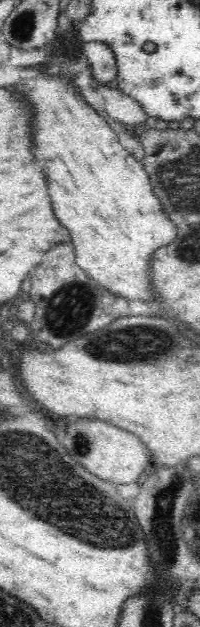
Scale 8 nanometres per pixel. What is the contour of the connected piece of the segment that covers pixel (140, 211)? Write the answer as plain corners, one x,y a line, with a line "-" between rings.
39,75
37,79
27,79
25,83
19,83
17,89
21,91
21,95
25,95
33,109
35,109
35,129
37,129
37,135
35,135
35,153
45,169
45,175
47,175
47,181
49,181
49,195
51,195
51,201
53,201
53,207
55,207
55,213
57,213
57,219
69,229
71,237
73,237
73,245
75,245
76,263
79,268
85,272
93,281
103,288
107,288
111,293
117,296
126,297
129,300
140,300
145,302
153,302
155,297
155,290
151,286
151,257
158,249
167,247
170,243
175,241
177,237
177,227
173,225
173,221
163,213
163,207
159,203
159,199
155,197
153,193
153,187
149,183
149,174
144,169
144,165
141,165
139,155
133,154
127,151
119,139
115,137
113,129
95,113
91,111
91,107
85,103
83,96
79,93
79,90
72,84
66,75
57,75
57,77
50,77
50,75

